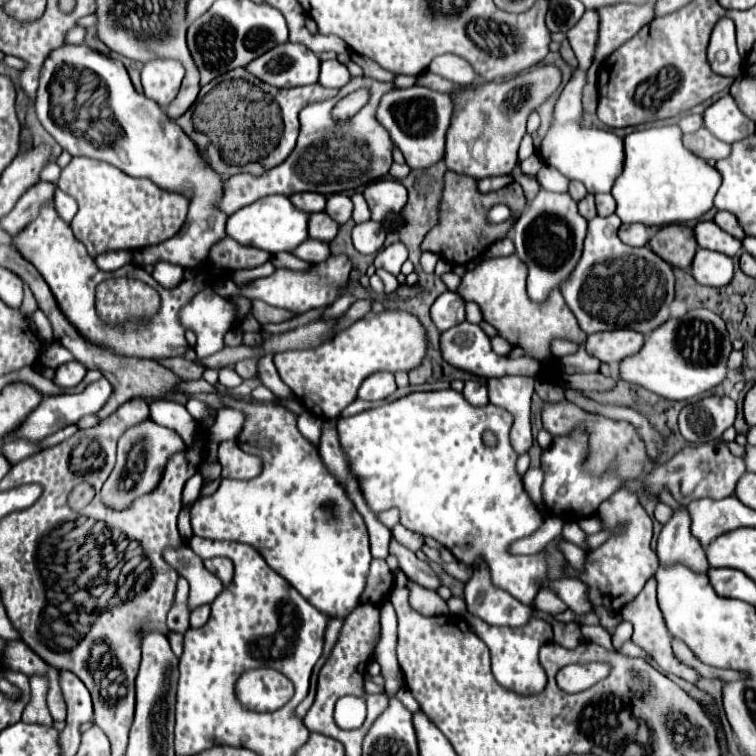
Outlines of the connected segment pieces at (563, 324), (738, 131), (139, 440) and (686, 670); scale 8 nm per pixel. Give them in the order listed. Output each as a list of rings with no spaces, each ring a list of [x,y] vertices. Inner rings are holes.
[[[517,255],[509,257],[491,257],[483,259],[475,269],[467,271],[461,279],[459,295],[467,301],[475,301],[487,323],[491,323],[503,339],[507,339],[513,347],[523,347],[531,357],[539,359],[543,365],[543,377],[553,379],[557,371],[555,359],[551,359],[549,343],[555,337],[569,339],[575,343],[585,343],[587,335],[579,329],[575,315],[565,305],[561,293],[553,293],[545,305],[537,305],[527,297],[525,291],[525,279],[527,279],[527,267],[521,263]]]
[[[731,95],[721,97],[703,113],[703,127],[719,141],[733,143],[755,133],[755,123],[749,121],[737,107]]]
[[[143,421],[143,423],[127,429],[119,439],[115,469],[109,475],[109,479],[103,483],[101,501],[113,511],[129,509],[129,505],[133,505],[133,501],[137,497],[143,497],[145,493],[151,493],[155,489],[157,481],[161,481],[161,477],[165,473],[165,465],[167,465],[169,457],[179,451],[185,451],[185,443],[181,441],[181,437],[177,437],[177,433],[157,425],[153,421]]]
[[[649,579],[649,583],[643,587],[641,593],[639,593],[631,603],[627,603],[627,605],[621,609],[623,619],[627,619],[627,621],[633,623],[633,637],[631,637],[631,639],[633,639],[633,643],[637,643],[639,647],[643,647],[643,649],[653,657],[653,661],[657,663],[657,667],[659,667],[663,673],[677,675],[677,677],[689,681],[691,685],[697,685],[697,681],[701,679],[701,675],[699,675],[693,667],[681,663],[681,661],[673,655],[673,649],[671,649],[671,635],[669,635],[669,631],[667,631],[667,627],[665,627],[665,623],[663,623],[661,611],[659,611],[659,607],[657,607],[656,588],[656,581]]]

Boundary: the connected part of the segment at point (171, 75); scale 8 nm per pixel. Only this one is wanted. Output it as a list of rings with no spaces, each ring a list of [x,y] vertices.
[[[165,57],[151,59],[141,69],[143,91],[161,109],[165,109],[175,99],[183,77],[185,77],[185,67],[181,65],[181,61]]]

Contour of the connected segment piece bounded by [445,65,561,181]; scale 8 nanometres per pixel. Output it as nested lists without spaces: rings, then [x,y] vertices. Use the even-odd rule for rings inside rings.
[[[555,65],[535,67],[525,75],[503,83],[483,83],[471,91],[453,93],[455,111],[447,131],[447,169],[471,175],[477,181],[483,177],[509,175],[517,165],[517,149],[525,135],[529,111],[537,109],[561,83],[561,71]]]

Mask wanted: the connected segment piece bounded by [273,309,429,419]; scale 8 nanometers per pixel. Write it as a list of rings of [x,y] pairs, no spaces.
[[[385,309],[381,313],[369,313],[361,321],[353,323],[333,341],[315,349],[287,351],[275,355],[275,365],[283,383],[303,403],[303,407],[323,419],[337,419],[341,411],[355,401],[357,389],[375,371],[413,371],[427,357],[429,341],[423,323],[409,311]]]

